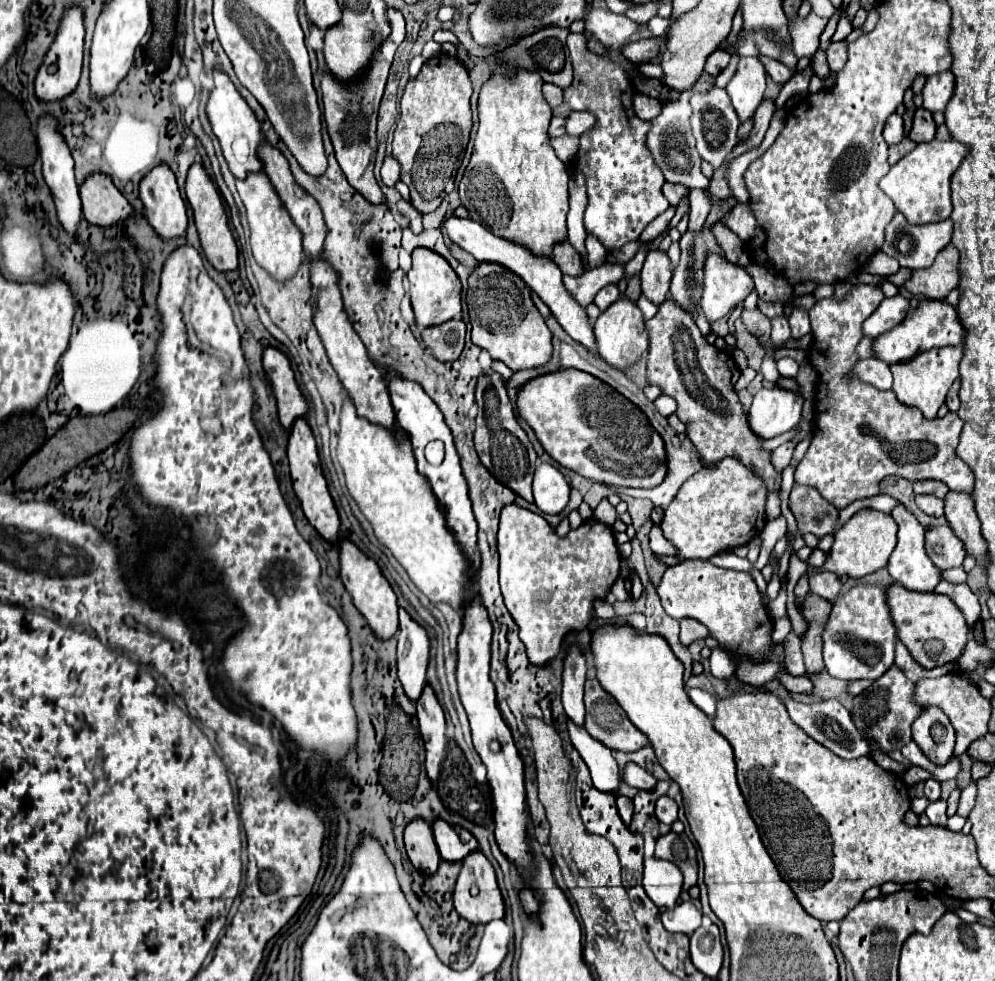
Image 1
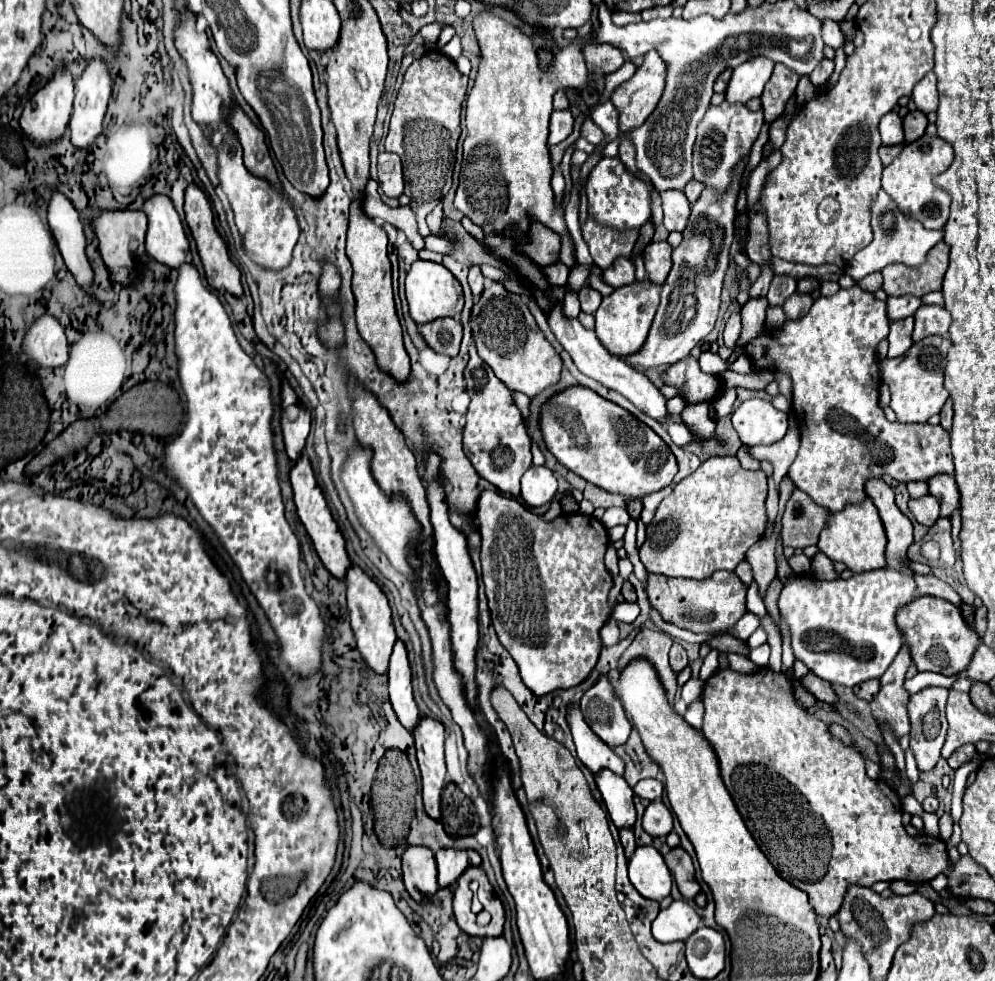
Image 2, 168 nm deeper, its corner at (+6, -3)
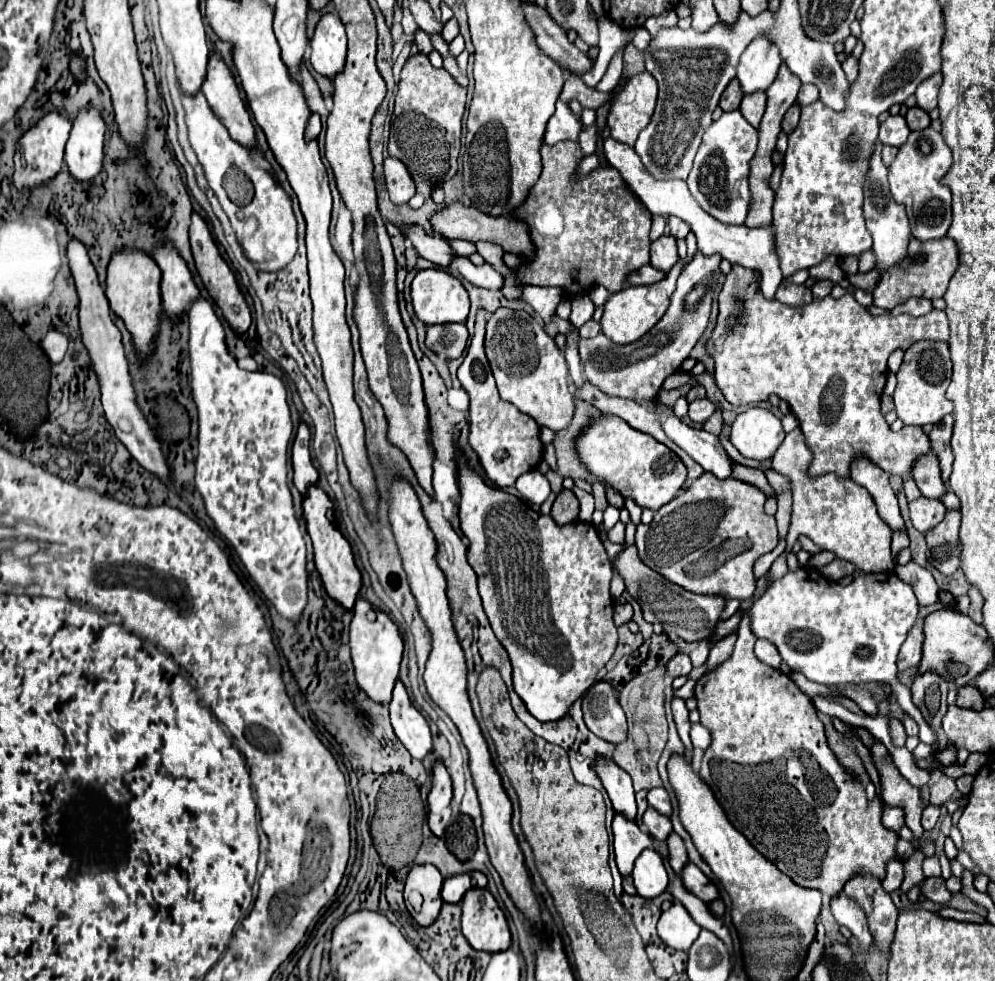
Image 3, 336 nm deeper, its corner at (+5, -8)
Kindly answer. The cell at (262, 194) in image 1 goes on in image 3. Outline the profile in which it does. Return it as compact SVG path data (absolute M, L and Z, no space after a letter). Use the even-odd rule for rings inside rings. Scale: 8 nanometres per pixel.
M204 95L182 97L186 109L188 139L206 171L206 179L216 193L222 209L230 217L236 231L238 243L244 255L260 271L278 271L286 267L296 255L296 217L292 211L292 201L280 187L270 163L260 151L248 151L230 139L226 127L210 111Z

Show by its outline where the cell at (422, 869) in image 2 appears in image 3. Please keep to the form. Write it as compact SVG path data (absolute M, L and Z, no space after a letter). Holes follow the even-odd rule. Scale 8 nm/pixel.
M414 865L406 877L406 887L404 895L410 891L418 891L424 897L424 903L420 909L414 909L410 905L408 911L410 915L420 923L420 925L430 925L440 913L442 907L442 897L440 897L440 887L442 887L442 875L434 865Z

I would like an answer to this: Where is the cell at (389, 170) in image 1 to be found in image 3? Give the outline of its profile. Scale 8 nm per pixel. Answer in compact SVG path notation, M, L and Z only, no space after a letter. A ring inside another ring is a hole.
M394 157L384 159L384 177L386 187L390 193L390 201L396 205L408 203L414 197L414 181L410 179L410 173L406 171L404 163Z

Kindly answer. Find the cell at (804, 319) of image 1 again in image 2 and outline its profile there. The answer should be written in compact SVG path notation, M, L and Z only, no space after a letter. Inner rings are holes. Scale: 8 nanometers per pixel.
M793 292L785 304L783 304L783 310L785 310L785 316L787 318L801 318L809 312L813 304L813 298L809 294L799 294L799 292Z

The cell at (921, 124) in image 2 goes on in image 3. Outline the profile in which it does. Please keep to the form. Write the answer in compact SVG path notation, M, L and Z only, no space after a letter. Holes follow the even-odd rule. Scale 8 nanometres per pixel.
M912 107L908 113L906 113L906 121L908 121L908 127L910 131L922 131L930 125L930 117L926 111L922 111L920 107Z

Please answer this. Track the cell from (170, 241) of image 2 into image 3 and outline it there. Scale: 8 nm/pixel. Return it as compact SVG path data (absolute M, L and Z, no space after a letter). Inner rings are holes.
M164 239L152 249L152 259L162 271L162 301L166 313L176 319L200 295L186 261L180 257L172 241Z

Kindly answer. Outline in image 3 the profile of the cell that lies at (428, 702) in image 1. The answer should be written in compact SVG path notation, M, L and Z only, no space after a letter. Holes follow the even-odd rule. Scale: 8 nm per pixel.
M436 759L432 765L432 789L428 795L428 825L434 835L442 837L446 825L450 823L450 799L452 799L452 781L442 759Z

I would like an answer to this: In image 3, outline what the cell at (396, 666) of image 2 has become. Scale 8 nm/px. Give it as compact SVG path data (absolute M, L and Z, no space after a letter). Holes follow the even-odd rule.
M398 679L392 701L390 701L390 719L396 737L416 759L424 759L432 749L432 735L422 713L412 705L404 683Z

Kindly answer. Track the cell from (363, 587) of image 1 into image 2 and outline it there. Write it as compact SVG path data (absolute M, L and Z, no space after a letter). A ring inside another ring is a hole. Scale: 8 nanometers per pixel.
M351 566L349 568L345 582L347 582L349 620L351 620L351 630L355 634L355 640L357 640L357 650L361 652L365 664L375 674L385 674L393 644L397 640L395 628L393 628L393 618L391 618L391 608L387 604L387 598L381 592L381 588L359 566Z

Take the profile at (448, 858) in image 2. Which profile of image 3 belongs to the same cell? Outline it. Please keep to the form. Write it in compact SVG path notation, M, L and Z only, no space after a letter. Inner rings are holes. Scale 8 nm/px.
M468 873L446 877L444 879L444 885L442 885L442 899L446 903L460 903L460 899L464 897L464 893L470 887L472 887L472 881L470 881L470 875Z

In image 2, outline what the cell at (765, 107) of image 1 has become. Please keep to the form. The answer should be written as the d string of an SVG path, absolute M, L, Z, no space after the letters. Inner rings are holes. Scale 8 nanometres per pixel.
M743 164L737 166L737 176L725 192L723 198L717 198L713 190L703 190L701 198L691 206L691 218L683 230L683 242L673 250L673 268L661 290L661 304L651 324L645 346L625 358L629 366L637 372L647 372L657 366L671 366L681 358L687 358L689 352L701 342L715 326L719 312L719 296L723 286L723 276L729 266L729 246L735 238L735 200L739 190L739 178Z

